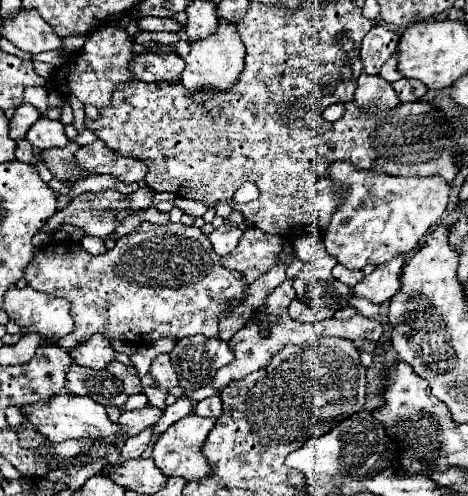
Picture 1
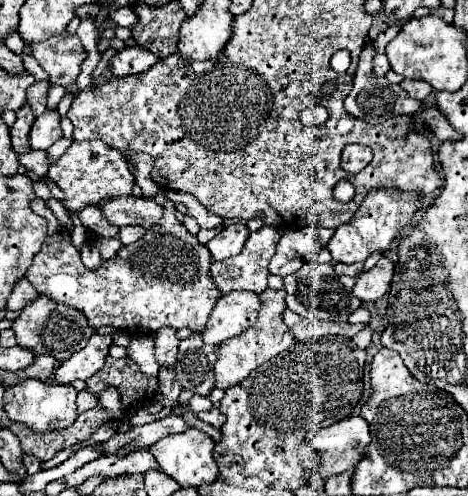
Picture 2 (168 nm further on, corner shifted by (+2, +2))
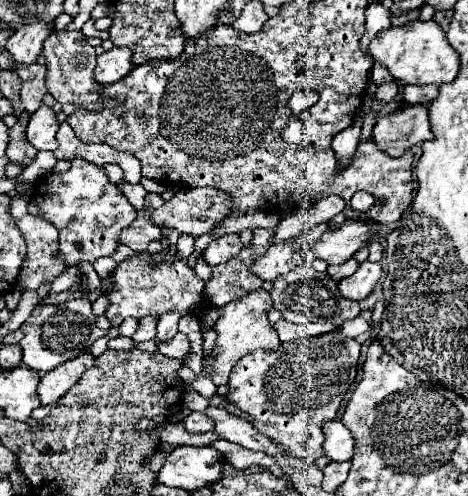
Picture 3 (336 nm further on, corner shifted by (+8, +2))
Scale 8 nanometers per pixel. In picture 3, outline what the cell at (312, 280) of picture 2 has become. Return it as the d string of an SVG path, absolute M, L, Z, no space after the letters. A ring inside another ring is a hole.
M304 263L286 275L280 275L270 289L270 297L274 303L274 309L282 313L282 317L290 323L312 323L312 321L324 321L334 327L342 327L344 321L350 321L358 317L360 305L358 301L348 301L340 297L338 281L332 281L328 273L318 273L312 269L310 263Z

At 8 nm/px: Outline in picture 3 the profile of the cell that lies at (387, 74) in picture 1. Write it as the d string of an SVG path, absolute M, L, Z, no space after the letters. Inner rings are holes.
M388 83L388 85L380 85L374 93L376 101L392 101L396 97L396 83Z

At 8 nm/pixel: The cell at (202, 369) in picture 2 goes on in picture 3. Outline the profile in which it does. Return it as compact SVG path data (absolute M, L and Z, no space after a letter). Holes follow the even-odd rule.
M176 333L170 341L158 343L158 353L166 355L166 357L174 357L174 359L178 359L182 363L186 359L188 351L190 351L190 341L188 341L188 337L184 333Z

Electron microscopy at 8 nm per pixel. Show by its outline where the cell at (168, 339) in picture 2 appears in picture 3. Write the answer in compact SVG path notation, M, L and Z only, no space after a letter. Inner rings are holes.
M168 311L158 319L158 341L168 341L178 333L178 321L180 321L180 313L178 311Z

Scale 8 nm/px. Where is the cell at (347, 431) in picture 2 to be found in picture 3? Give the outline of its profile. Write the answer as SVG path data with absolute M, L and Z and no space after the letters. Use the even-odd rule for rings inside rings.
M328 421L324 425L326 441L322 445L324 453L334 461L348 461L354 455L354 437L350 429L340 421Z

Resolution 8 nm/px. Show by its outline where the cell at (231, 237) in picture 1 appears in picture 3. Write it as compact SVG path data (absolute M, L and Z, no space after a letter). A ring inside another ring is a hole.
M222 235L214 241L210 241L210 245L204 249L202 257L208 265L220 265L220 263L226 263L230 261L234 255L240 253L244 245L240 243L240 237L238 235Z

